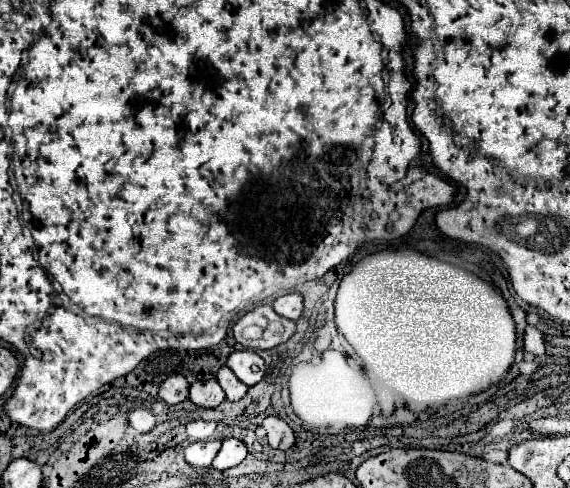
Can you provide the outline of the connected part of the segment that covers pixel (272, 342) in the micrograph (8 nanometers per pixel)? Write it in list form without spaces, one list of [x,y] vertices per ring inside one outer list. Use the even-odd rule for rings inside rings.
[[[269,304],[253,308],[243,318],[239,318],[239,322],[233,326],[235,340],[241,346],[253,348],[253,350],[275,348],[275,346],[287,342],[295,334],[295,330],[297,330],[295,322],[289,318],[281,318]],[[253,326],[259,326],[263,330],[261,338],[245,336],[245,328],[253,328]]]

